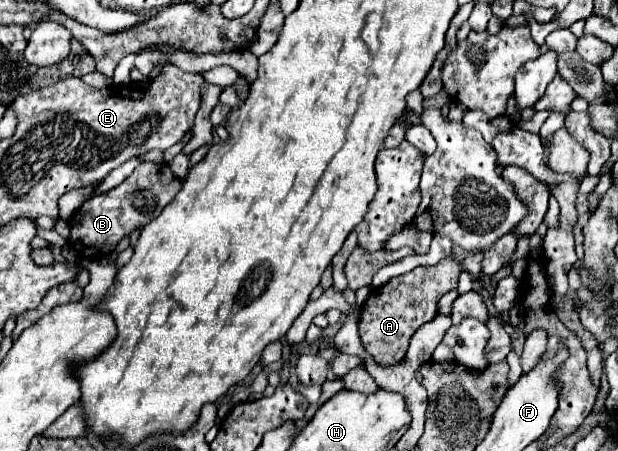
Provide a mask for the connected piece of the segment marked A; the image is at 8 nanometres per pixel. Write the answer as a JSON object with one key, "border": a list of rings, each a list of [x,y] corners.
{"border":[[[450,255],[442,259],[438,265],[416,267],[410,273],[394,277],[386,285],[374,289],[362,307],[362,317],[358,323],[362,347],[366,349],[366,353],[370,353],[374,361],[382,367],[402,361],[414,331],[420,325],[434,319],[438,311],[436,301],[450,289],[456,289],[460,271],[462,271],[462,265],[458,265]]]}

